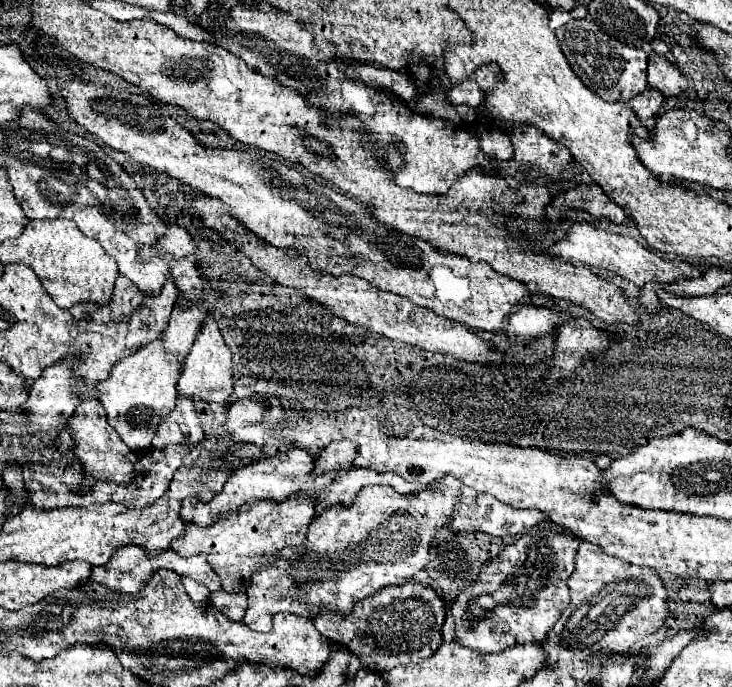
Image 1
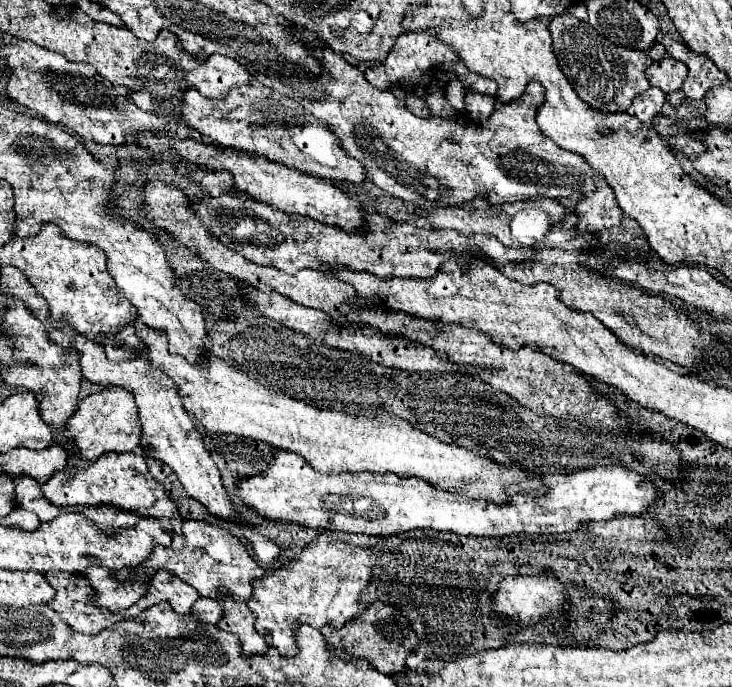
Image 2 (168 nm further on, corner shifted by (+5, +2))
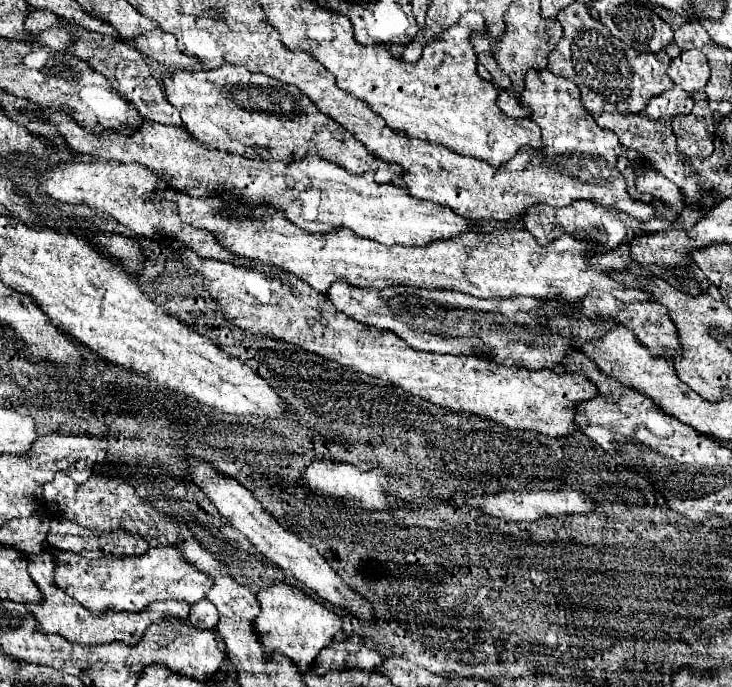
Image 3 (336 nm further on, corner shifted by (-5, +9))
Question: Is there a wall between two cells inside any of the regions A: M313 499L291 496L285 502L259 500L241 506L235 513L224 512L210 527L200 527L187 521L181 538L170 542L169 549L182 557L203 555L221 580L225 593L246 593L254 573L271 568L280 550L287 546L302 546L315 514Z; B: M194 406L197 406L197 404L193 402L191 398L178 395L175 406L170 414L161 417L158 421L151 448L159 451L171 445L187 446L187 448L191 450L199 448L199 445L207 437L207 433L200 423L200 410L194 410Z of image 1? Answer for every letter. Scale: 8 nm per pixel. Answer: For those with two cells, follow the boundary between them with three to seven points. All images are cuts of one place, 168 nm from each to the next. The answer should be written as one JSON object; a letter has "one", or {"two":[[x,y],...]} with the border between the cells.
{"A":"one","B":"one"}

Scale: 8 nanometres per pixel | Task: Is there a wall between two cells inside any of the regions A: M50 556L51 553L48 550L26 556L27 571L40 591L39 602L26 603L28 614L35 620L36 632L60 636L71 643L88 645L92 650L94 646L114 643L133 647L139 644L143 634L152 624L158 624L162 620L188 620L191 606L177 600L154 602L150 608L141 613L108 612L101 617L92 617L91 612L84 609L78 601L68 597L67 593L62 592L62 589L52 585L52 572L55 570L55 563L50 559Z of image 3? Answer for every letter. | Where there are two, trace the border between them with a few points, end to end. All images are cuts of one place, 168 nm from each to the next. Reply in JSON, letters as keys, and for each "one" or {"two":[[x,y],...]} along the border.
{"A":"one"}

